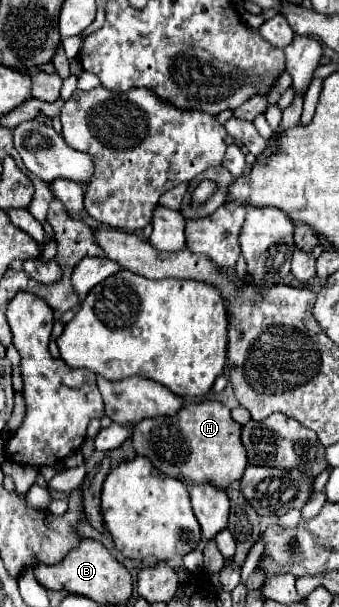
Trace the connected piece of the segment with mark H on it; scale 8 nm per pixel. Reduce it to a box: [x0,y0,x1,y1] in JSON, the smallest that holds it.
[132,401,248,489]

